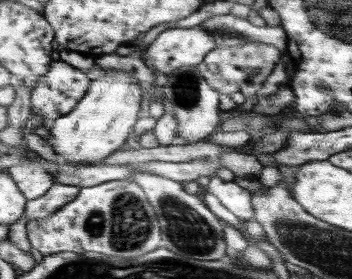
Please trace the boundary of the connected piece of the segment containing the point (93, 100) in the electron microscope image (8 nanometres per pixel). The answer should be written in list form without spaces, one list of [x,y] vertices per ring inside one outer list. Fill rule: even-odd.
[[[106,69],[106,76],[89,83],[87,95],[70,114],[53,120],[49,124],[50,137],[48,143],[56,155],[66,159],[68,164],[102,164],[108,155],[120,149],[128,139],[134,124],[142,117],[141,94],[139,83],[128,72],[116,69]]]

